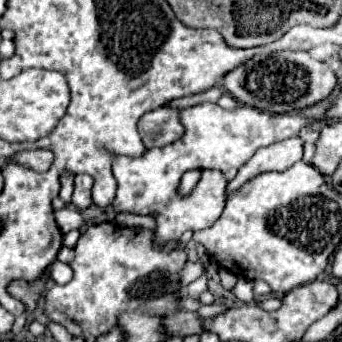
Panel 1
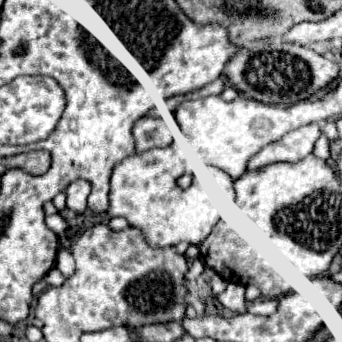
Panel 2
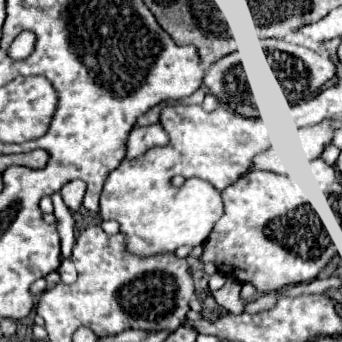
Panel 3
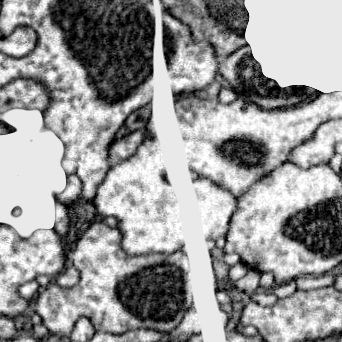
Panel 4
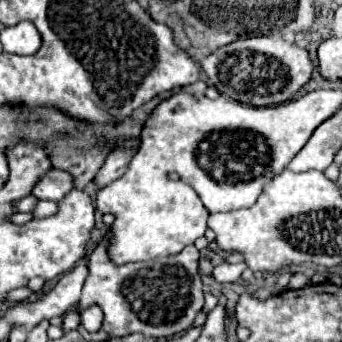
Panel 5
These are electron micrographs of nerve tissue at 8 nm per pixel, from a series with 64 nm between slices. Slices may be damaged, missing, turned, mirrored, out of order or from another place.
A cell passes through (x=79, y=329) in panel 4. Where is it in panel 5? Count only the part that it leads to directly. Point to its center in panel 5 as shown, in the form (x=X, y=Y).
(x=91, y=319)

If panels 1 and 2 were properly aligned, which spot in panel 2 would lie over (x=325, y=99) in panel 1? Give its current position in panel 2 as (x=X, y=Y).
(x=333, y=92)

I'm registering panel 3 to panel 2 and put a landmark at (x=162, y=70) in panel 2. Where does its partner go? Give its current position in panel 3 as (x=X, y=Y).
(x=150, y=79)

